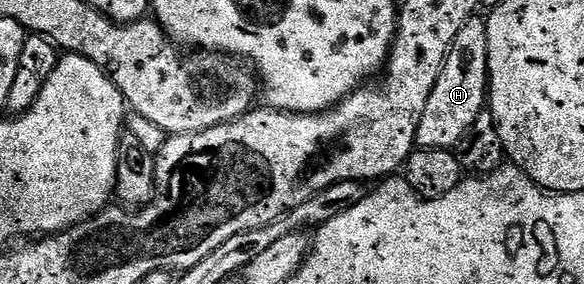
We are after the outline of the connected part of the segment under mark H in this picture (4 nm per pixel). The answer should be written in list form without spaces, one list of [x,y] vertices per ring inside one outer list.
[[[474,17],[465,22],[463,29],[459,29],[459,37],[455,37],[439,73],[439,81],[435,81],[435,89],[431,89],[423,121],[419,121],[417,147],[456,148],[471,125],[475,125],[479,113],[486,110],[488,94],[487,25],[484,18]]]

